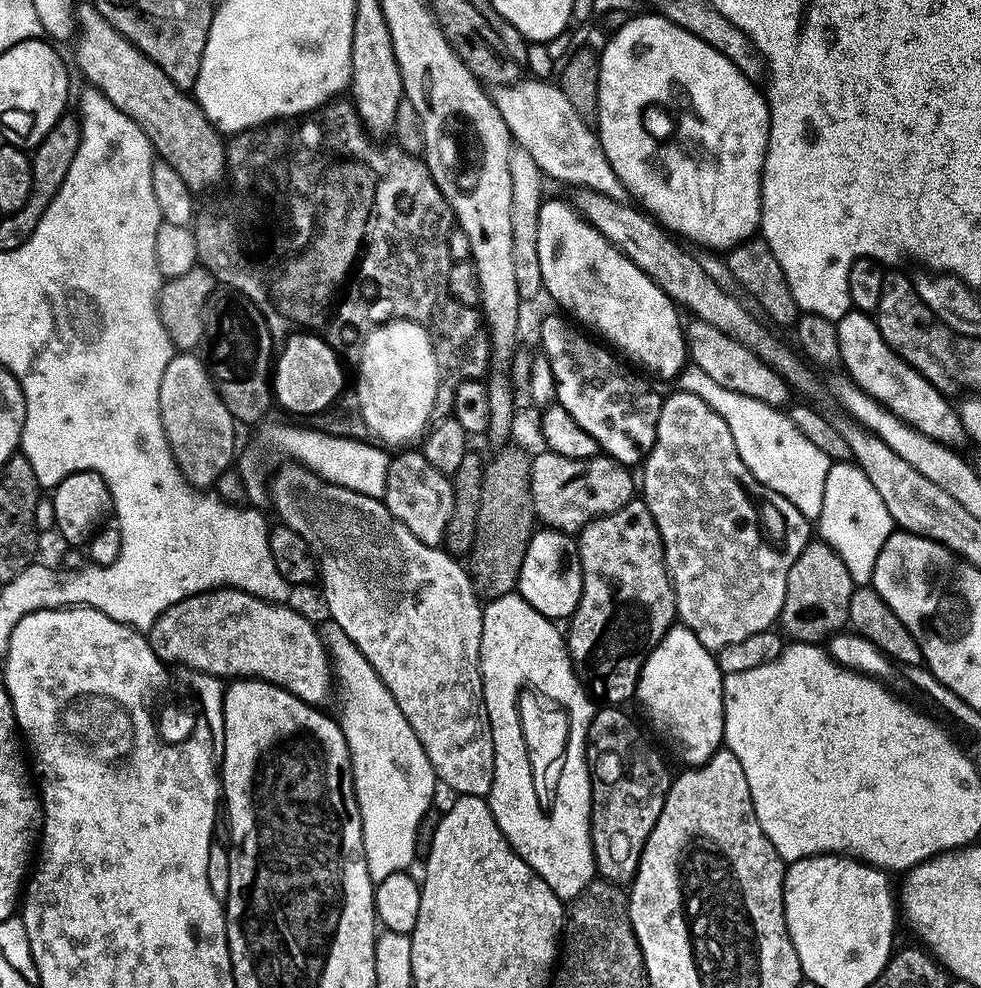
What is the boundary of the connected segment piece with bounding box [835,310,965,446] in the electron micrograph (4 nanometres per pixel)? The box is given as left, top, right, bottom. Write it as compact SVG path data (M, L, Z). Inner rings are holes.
M850 311L838 321L835 321L838 330L838 350L840 351L840 363L843 371L852 377L861 390L870 394L884 408L889 408L891 412L900 420L905 420L912 428L917 428L922 434L926 434L931 440L938 440L941 444L949 446L959 445L959 440L965 439L964 427L960 421L959 411L955 407L948 405L949 397L930 383L918 370L914 370L905 360L882 338L878 330L875 319L869 313Z

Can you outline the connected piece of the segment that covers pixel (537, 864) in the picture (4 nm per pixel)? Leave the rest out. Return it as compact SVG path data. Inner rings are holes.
M511 592L497 600L487 601L487 603L483 605L483 610L480 673L484 679L484 701L486 702L486 710L490 718L490 730L492 731L492 741L494 742L494 782L490 786L486 799L496 819L496 825L500 827L502 834L510 842L512 849L543 878L546 882L546 886L550 886L550 890L554 890L554 894L560 900L571 902L587 884L592 883L594 877L597 875L596 863L594 862L594 850L592 849L592 774L588 771L588 727L592 721L594 700L587 687L582 683L580 677L576 675L576 669L573 668L572 660L568 657L568 645L566 643L565 633L561 631L561 629L559 632L559 630L556 629L559 627L557 627L553 621L548 620L542 614L538 614L538 610L534 610L534 606L530 606L530 602L526 602L516 592ZM534 700L548 700L548 702L552 704L552 708L560 712L560 714L556 714L556 712L546 710L544 718L546 718L546 728L548 728L550 732L542 732L542 708L540 708ZM564 722L566 722L568 730L570 730L570 724L572 724L572 740L570 740L570 756L568 756L568 770L566 770L566 772L578 772L576 776L580 776L580 836L578 836L578 828L576 828L576 836L564 836L564 832L562 832L562 830L566 830L566 824L570 824L570 814L568 814L568 810L564 810L564 822L544 822L544 820L542 820L540 812L538 812L538 802L534 800L534 794L532 794L532 780L530 780L528 758L526 758L526 756L532 756L534 760L542 762L542 752L550 752L550 744L562 744L562 738L566 738L566 736L564 736L564 728L562 728Z

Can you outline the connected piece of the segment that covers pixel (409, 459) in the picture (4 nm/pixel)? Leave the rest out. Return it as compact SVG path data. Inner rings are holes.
M412 450L397 451L400 453L389 459L382 499L393 518L402 522L402 526L406 526L406 530L410 530L418 542L426 542L426 546L438 548L444 543L446 526L454 514L452 482L449 477L434 470L430 462L426 462L423 451L408 451Z

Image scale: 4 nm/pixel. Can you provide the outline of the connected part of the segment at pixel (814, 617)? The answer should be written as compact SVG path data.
M809 539L786 578L786 598L778 621L783 635L798 644L823 645L848 624L853 587L846 562L824 540Z

